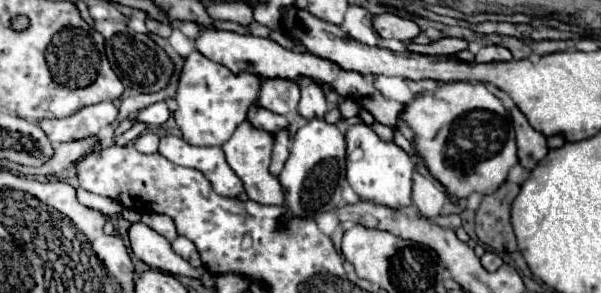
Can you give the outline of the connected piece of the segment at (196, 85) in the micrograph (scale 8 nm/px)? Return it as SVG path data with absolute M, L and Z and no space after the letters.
M197 49L185 57L175 101L177 109L173 113L183 139L191 145L223 145L239 123L247 119L249 107L257 101L261 81L249 71L231 73L227 67L207 59Z

